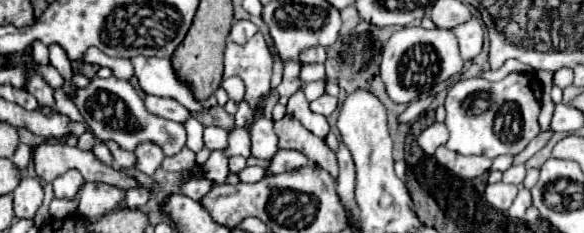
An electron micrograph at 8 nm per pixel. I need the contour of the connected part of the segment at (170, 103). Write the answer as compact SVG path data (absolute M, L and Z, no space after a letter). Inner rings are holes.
M147 96L145 98L145 106L149 112L153 114L159 114L167 120L173 120L173 122L181 122L185 124L189 118L191 118L191 112L185 110L177 100L173 98L159 98L159 96Z

